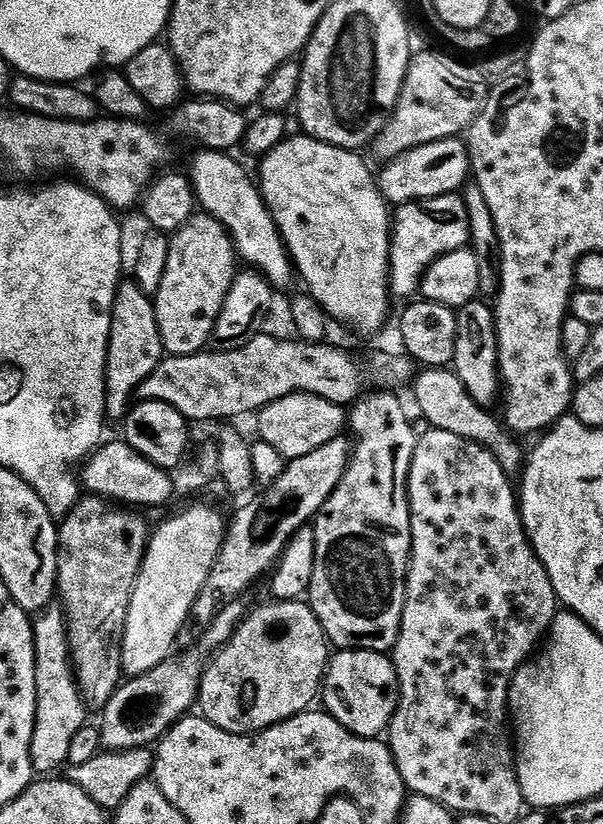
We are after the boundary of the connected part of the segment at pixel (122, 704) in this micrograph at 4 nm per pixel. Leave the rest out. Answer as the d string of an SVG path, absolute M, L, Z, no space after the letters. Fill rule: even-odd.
M241 598L224 606L211 626L201 631L198 645L180 656L169 657L147 674L131 677L120 684L100 714L101 747L105 751L125 752L126 749L151 747L195 707L200 682L210 660L228 644L237 626L247 616L248 605L245 602Z

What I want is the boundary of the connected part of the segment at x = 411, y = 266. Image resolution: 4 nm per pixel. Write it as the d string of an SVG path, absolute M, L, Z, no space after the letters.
M460 194L401 204L395 209L391 225L392 245L388 270L390 292L393 297L415 297L420 291L421 278L433 262L469 243L470 222L466 214L464 197Z

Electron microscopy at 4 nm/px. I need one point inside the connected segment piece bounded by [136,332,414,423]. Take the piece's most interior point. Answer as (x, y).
(208, 385)

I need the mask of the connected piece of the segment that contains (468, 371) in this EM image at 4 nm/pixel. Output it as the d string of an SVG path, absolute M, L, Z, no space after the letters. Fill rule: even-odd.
M477 298L466 302L466 306L455 309L458 322L458 342L454 346L451 367L474 402L485 409L497 403L502 392L500 363L498 362L498 338L496 337L496 313L487 299Z

